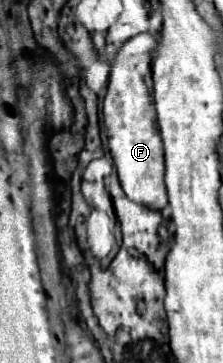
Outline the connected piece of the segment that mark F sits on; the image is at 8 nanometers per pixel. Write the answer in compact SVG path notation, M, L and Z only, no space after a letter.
M139 33L129 39L111 63L111 77L103 101L103 119L109 137L109 149L119 173L125 195L147 209L161 211L167 205L167 191L163 183L163 143L157 129L153 109L153 53L157 41L151 33Z

